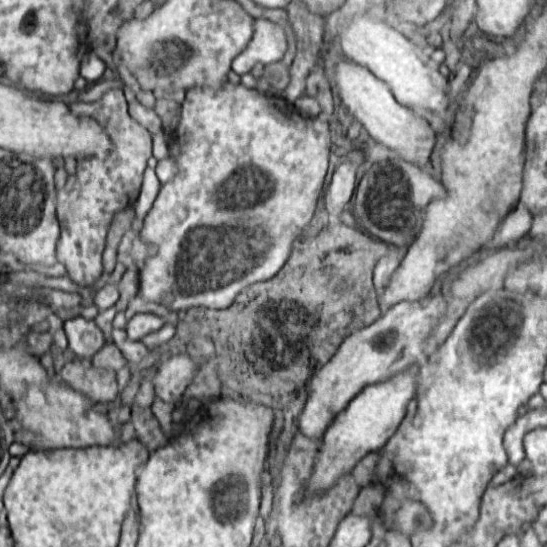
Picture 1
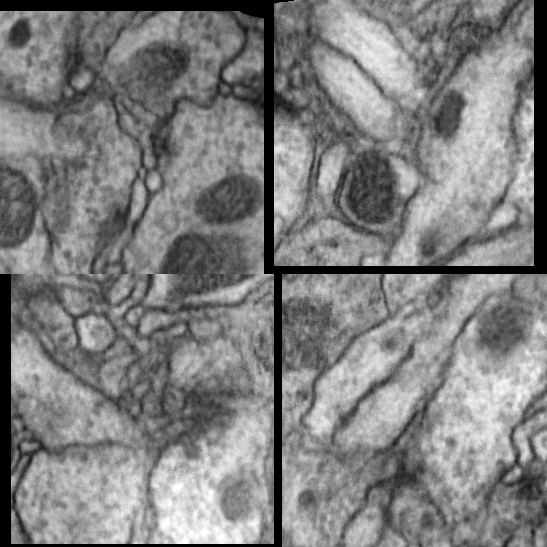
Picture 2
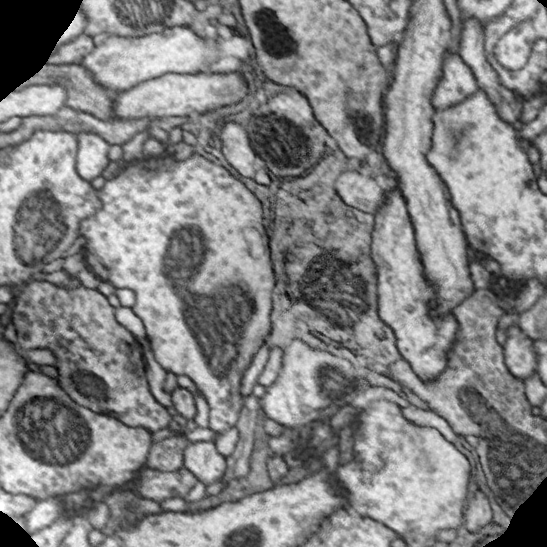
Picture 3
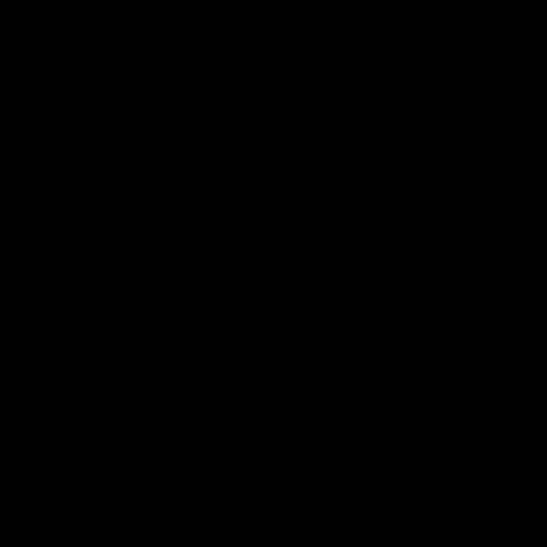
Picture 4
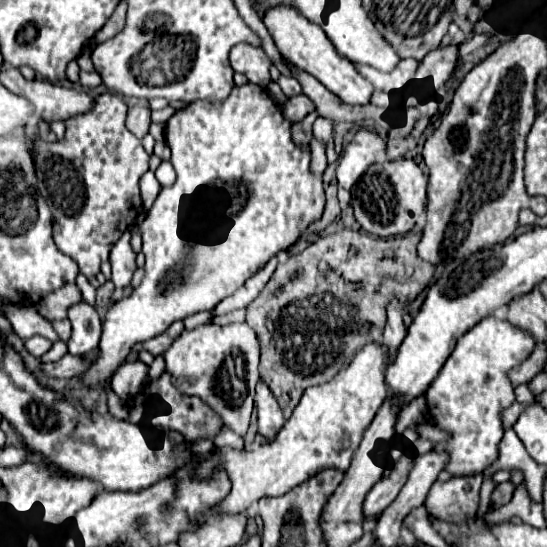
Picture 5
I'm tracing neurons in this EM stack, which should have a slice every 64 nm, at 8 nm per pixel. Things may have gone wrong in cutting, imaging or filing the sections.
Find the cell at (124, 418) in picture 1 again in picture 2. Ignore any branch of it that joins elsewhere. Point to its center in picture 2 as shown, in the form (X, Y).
(128, 404)

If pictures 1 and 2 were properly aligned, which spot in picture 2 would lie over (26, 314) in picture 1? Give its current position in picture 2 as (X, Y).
(37, 310)

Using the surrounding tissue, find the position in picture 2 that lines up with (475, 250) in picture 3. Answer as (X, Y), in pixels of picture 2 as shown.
(425, 417)

